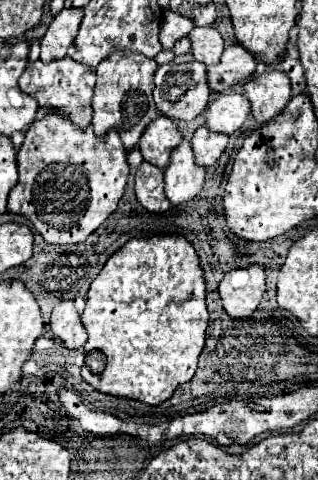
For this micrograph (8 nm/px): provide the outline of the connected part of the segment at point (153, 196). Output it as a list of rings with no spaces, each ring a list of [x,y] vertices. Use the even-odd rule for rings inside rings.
[[[146,161],[136,171],[136,199],[148,213],[166,213],[170,209],[162,187],[162,175],[164,171],[160,167]]]

